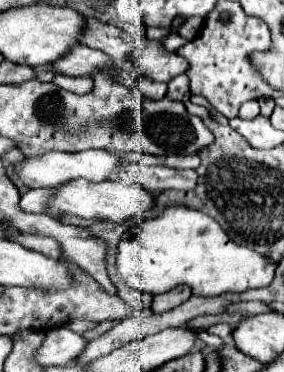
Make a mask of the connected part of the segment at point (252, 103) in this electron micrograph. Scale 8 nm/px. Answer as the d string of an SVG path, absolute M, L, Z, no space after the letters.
M248 100L248 102L242 104L238 116L242 116L242 118L256 118L258 114L260 114L260 106L258 106L258 102L256 102L256 100Z

